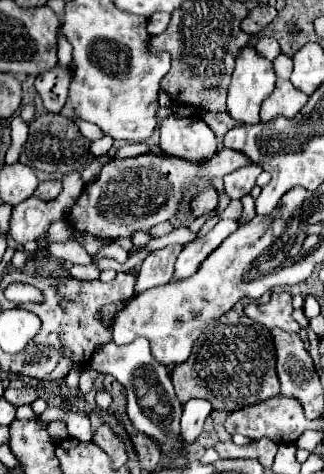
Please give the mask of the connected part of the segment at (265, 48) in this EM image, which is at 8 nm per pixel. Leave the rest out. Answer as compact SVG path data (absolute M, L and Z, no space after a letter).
M261 36L255 48L257 48L257 52L259 52L261 56L265 56L265 58L267 58L267 60L271 60L271 62L273 62L273 60L275 60L275 58L281 54L277 40L267 38L267 36Z

